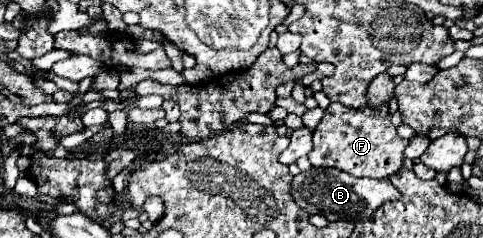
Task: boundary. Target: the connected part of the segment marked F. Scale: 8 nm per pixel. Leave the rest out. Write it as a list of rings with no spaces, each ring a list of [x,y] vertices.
[[[330,103],[322,121],[314,129],[314,149],[310,151],[308,159],[314,167],[334,167],[354,177],[386,179],[402,167],[406,147],[408,139],[398,137],[392,121],[388,123],[388,105],[386,109],[384,105],[376,109],[350,109],[340,103]]]

